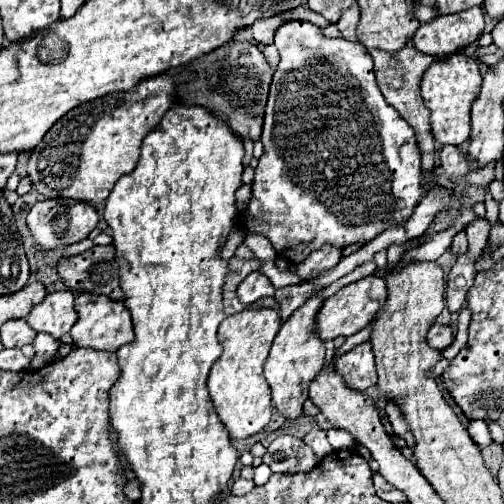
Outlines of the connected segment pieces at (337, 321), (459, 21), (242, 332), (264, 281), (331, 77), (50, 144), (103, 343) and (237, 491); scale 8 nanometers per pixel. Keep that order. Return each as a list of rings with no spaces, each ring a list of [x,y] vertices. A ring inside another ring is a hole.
[[[375,274],[341,288],[335,296],[325,300],[325,304],[321,306],[321,310],[317,314],[317,332],[319,332],[321,340],[333,340],[337,336],[351,336],[355,332],[363,330],[373,320],[377,310],[385,304],[385,298],[387,298],[385,280]]]
[[[473,6],[459,14],[439,16],[427,24],[421,24],[413,36],[413,46],[419,52],[443,60],[473,44],[483,34],[483,26],[483,8]]]
[[[247,308],[245,312],[227,316],[219,326],[223,354],[213,364],[207,386],[217,414],[231,438],[239,440],[253,436],[271,420],[271,390],[263,376],[263,366],[279,328],[281,318],[273,308]]]
[[[251,272],[237,288],[237,294],[239,294],[239,300],[243,304],[253,304],[261,298],[267,298],[267,296],[273,296],[275,294],[275,288],[273,284],[269,282],[269,278],[261,272]]]
[[[285,22],[275,34],[281,62],[275,70],[265,108],[265,152],[255,168],[253,198],[241,216],[245,232],[265,234],[277,254],[295,264],[313,250],[335,244],[369,242],[393,224],[403,224],[425,196],[421,154],[413,128],[389,106],[375,82],[373,60],[361,42],[327,38],[309,22]]]
[[[161,74],[157,78],[143,80],[141,84],[137,84],[135,90],[107,94],[103,98],[97,98],[93,102],[85,102],[73,108],[61,120],[57,120],[57,124],[53,124],[53,128],[45,134],[43,144],[33,150],[27,164],[27,172],[33,186],[45,198],[55,198],[55,192],[57,192],[57,196],[61,198],[71,198],[71,200],[89,202],[89,204],[99,204],[107,200],[115,182],[123,174],[133,172],[133,168],[137,166],[143,138],[149,134],[149,130],[153,130],[161,122],[161,116],[169,110],[169,106],[173,104],[173,98],[175,98],[175,78]]]
[[[77,294],[75,298],[75,310],[79,314],[79,320],[71,328],[71,338],[75,348],[93,348],[93,350],[107,350],[117,352],[123,344],[133,342],[133,324],[131,314],[125,308],[125,304],[119,300],[111,300],[107,296],[95,296],[95,294]]]
[[[237,478],[237,480],[233,482],[233,486],[231,486],[231,492],[233,492],[235,496],[243,496],[243,494],[251,492],[253,488],[255,488],[255,482],[253,482],[253,480],[245,480],[245,478]]]

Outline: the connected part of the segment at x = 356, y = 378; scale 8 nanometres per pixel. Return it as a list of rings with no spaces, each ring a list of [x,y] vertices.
[[[369,342],[345,352],[339,360],[335,360],[335,368],[353,390],[365,392],[367,388],[377,384],[375,356]]]

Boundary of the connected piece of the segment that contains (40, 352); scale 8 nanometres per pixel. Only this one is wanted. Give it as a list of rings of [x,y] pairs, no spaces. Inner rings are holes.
[[[37,334],[33,346],[37,348],[37,356],[31,362],[31,366],[33,368],[43,368],[55,356],[55,352],[59,348],[59,342],[53,336],[49,336],[49,334]]]

